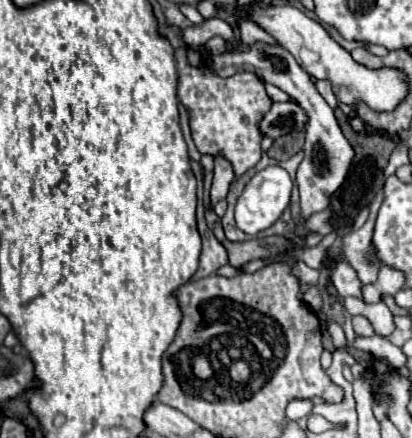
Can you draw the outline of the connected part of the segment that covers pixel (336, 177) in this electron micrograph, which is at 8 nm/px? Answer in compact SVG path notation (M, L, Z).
M254 42L250 44L248 50L242 52L232 52L228 56L212 56L208 60L208 68L214 74L220 74L222 78L228 78L232 74L238 74L242 70L254 72L260 80L278 86L284 90L292 100L296 100L308 114L308 126L306 126L306 144L304 144L304 160L298 166L296 172L296 184L300 190L300 216L306 218L314 212L322 212L330 206L332 194L342 186L346 180L346 174L352 166L354 150L344 138L338 120L334 116L334 110L326 104L326 100L320 96L316 90L312 78L308 76L306 70L296 62L296 58L284 50L280 44L264 44L264 42Z

